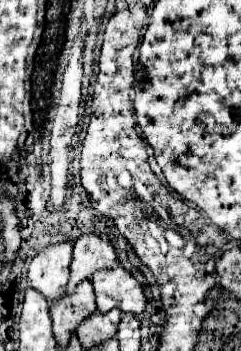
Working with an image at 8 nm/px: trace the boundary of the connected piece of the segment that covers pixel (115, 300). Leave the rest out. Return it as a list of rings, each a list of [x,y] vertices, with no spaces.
[[[118,265],[116,269],[98,269],[92,277],[92,285],[100,311],[110,311],[112,307],[130,311],[134,315],[140,315],[144,311],[144,289],[136,281],[136,277],[122,265]]]

